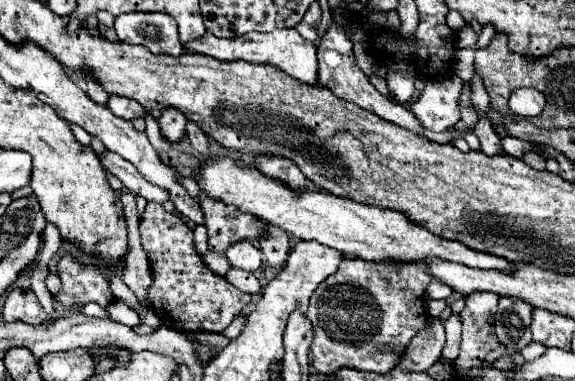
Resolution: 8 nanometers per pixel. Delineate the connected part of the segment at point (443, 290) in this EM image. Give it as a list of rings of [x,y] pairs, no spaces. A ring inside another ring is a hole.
[[[434,279],[434,281],[428,285],[426,295],[428,295],[430,299],[448,299],[448,297],[452,295],[452,289],[450,289],[448,285],[444,285],[442,281]]]

